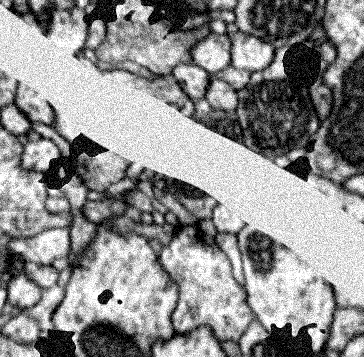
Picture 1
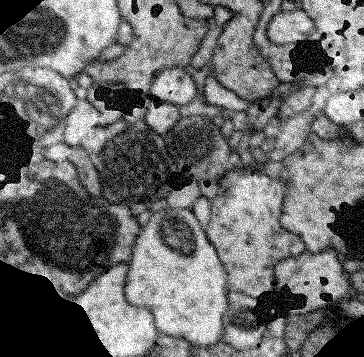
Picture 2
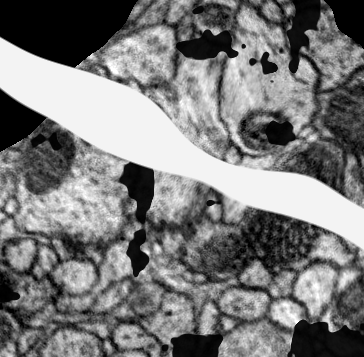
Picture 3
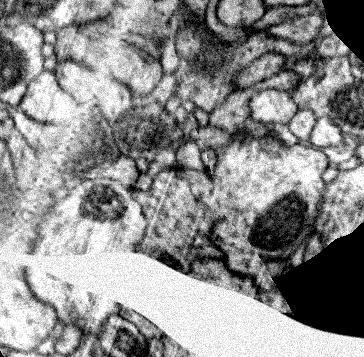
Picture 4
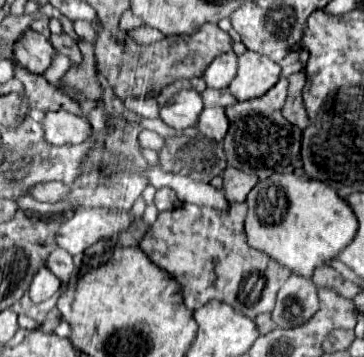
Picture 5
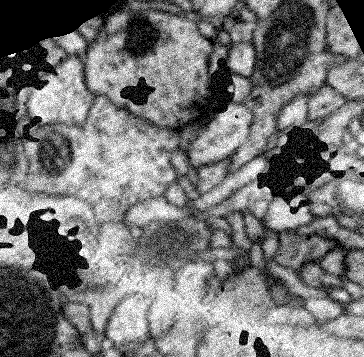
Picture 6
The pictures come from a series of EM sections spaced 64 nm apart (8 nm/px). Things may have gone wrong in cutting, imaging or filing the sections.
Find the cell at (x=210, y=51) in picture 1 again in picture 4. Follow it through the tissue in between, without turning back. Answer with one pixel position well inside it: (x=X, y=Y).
(x=77, y=80)

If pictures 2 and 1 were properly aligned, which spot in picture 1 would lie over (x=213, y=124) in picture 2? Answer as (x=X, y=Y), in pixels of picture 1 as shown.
(x=161, y=179)

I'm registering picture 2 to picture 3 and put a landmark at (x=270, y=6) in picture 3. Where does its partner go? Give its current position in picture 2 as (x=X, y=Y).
(x=176, y=344)

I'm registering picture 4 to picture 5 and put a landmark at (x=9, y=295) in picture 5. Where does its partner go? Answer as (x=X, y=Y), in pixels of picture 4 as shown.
(x=359, y=129)

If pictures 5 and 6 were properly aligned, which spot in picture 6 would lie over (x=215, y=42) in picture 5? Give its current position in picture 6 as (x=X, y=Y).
(x=179, y=341)

